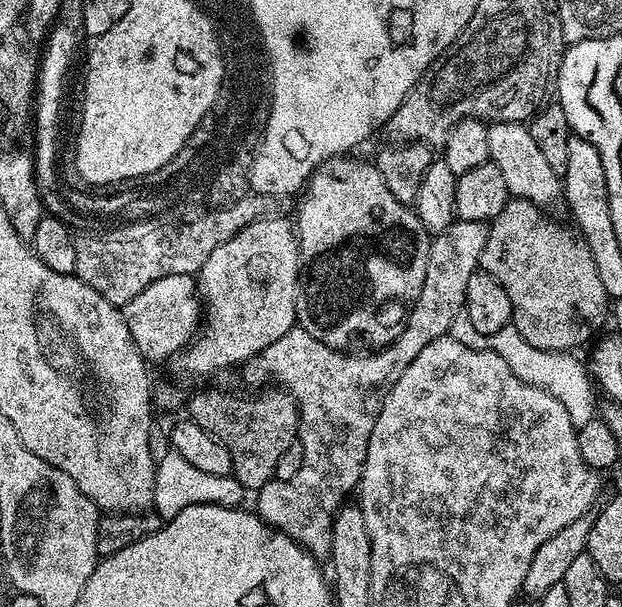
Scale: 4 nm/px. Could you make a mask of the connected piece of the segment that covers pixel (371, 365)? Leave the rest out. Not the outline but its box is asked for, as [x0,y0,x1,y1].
[243,220,489,556]

